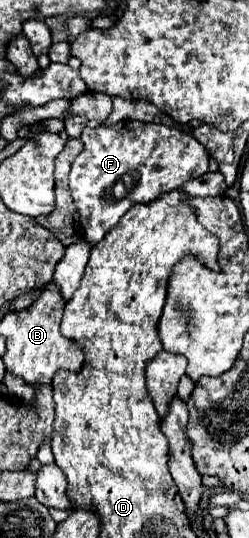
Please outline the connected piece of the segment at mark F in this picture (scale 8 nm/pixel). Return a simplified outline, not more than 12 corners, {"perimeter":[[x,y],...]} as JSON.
{"perimeter":[[161,123],[85,127],[69,189],[91,245],[207,173]]}

